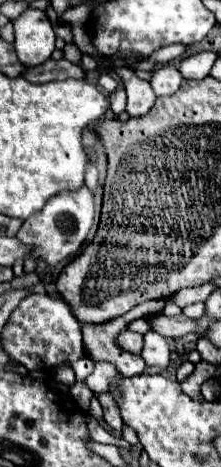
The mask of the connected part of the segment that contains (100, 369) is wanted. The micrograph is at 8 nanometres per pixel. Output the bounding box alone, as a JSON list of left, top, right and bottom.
[87,361,121,391]

